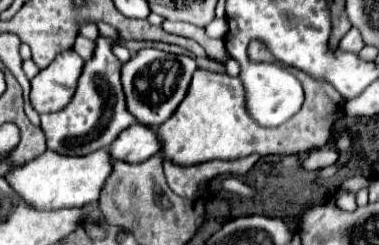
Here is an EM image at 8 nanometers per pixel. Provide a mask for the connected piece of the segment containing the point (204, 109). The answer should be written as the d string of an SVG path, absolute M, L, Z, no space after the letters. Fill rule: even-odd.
M197 69L193 73L189 91L177 111L157 127L157 137L161 141L161 157L181 167L199 165L205 161L221 159L239 159L245 155L299 155L311 149L319 149L329 141L329 123L325 115L337 111L345 105L345 99L327 83L307 73L293 69L293 75L301 81L305 91L305 103L299 113L277 129L261 129L255 121L249 121L249 115L243 107L243 89L241 81L231 79L225 73L211 73Z

